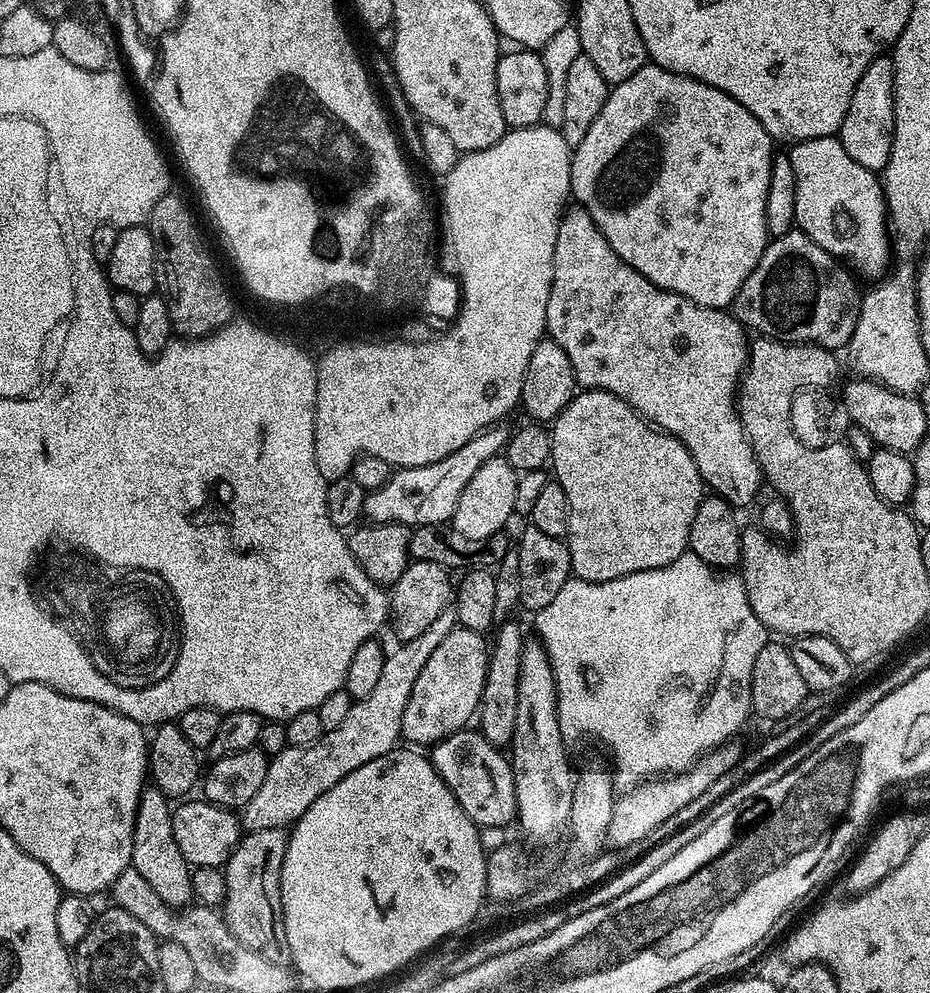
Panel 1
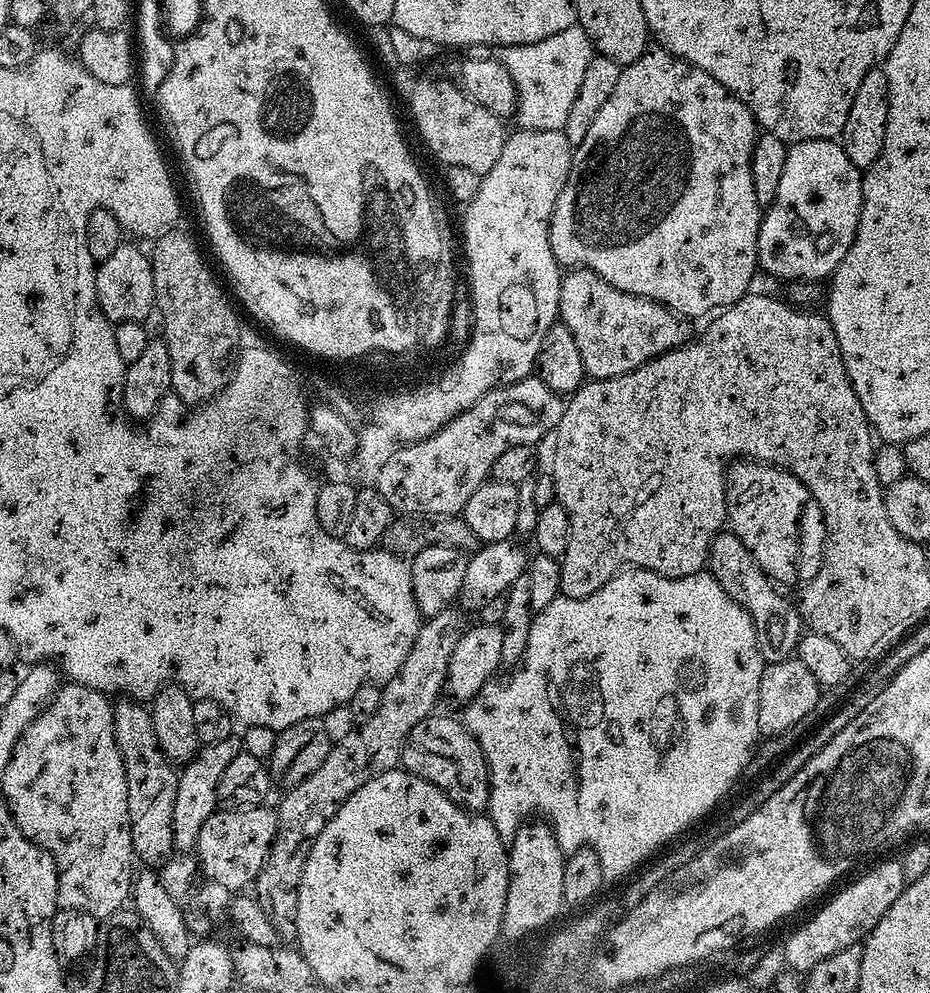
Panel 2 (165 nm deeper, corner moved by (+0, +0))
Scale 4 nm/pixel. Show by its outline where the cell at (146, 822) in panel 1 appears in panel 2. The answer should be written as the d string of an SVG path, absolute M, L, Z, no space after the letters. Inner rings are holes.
M120 698L112 705L112 725L118 750L122 754L122 766L126 770L126 794L130 810L130 838L135 859L144 866L160 866L173 855L172 815L174 814L174 794L178 794L178 768L162 754L158 738L154 738L152 713L141 701Z

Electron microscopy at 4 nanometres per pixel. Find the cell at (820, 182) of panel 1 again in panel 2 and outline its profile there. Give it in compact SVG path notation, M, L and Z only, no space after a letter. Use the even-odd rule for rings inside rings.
M807 140L791 145L786 154L786 166L782 166L778 190L760 218L756 247L759 267L787 282L827 281L842 258L846 258L846 250L850 250L854 242L862 214L863 181L861 169L856 168L850 158L846 158L844 147L836 140Z

